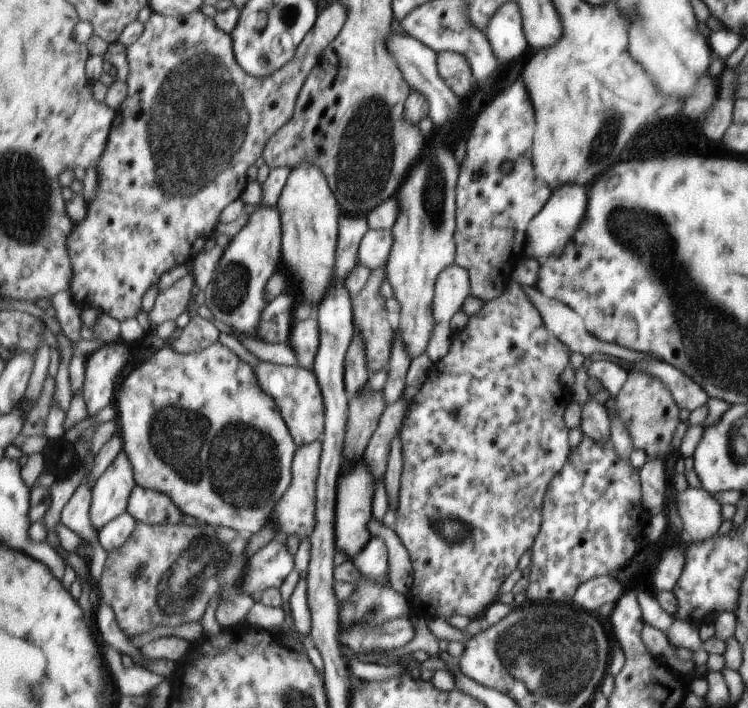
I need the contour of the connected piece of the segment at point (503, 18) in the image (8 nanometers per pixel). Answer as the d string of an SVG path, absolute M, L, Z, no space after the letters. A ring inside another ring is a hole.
M513 1L501 4L501 7L493 12L488 26L485 26L484 34L493 56L502 67L505 62L517 60L527 46L521 30L521 14Z

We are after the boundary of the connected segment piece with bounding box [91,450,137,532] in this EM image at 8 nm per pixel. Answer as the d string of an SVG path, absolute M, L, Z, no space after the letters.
M121 450L115 462L93 486L91 522L98 532L128 511L129 498L136 485L133 462L127 452Z

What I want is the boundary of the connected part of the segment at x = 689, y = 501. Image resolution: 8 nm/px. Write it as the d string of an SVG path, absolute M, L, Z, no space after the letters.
M687 487L675 493L675 506L681 514L682 532L695 542L711 538L721 526L721 507L710 492Z

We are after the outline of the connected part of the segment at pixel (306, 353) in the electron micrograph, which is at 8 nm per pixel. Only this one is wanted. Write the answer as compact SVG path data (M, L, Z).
M307 318L301 322L295 322L291 332L289 332L289 342L293 352L297 354L299 366L305 370L312 370L313 356L319 344L319 328L317 328L317 320L315 318Z

